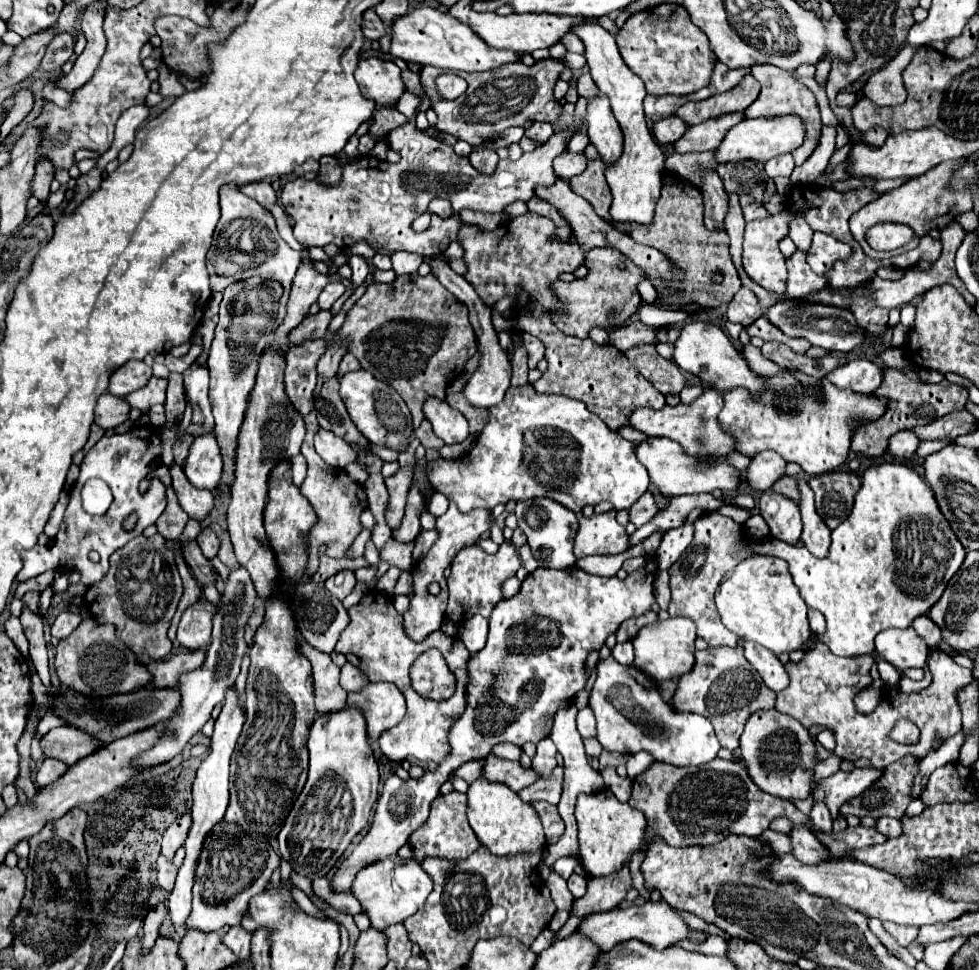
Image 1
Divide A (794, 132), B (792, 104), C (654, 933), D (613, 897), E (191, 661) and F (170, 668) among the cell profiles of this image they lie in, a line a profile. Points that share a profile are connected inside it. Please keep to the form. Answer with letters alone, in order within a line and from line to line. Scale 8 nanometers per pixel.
A
B
C
D
E F

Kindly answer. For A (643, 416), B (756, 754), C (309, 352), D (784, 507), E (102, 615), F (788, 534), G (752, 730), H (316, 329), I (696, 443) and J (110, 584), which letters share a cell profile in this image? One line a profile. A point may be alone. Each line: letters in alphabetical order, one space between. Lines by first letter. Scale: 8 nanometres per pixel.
A I
B G
C
D F
E J
H

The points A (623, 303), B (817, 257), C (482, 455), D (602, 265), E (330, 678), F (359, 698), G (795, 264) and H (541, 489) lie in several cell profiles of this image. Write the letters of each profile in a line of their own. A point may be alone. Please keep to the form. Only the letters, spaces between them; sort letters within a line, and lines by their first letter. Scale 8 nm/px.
A D
B
C H
E
F
G

